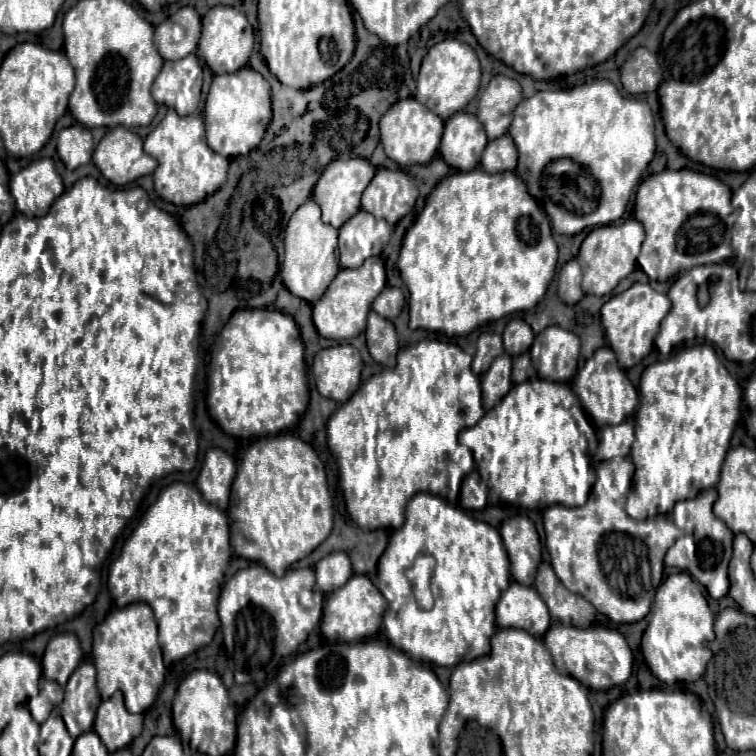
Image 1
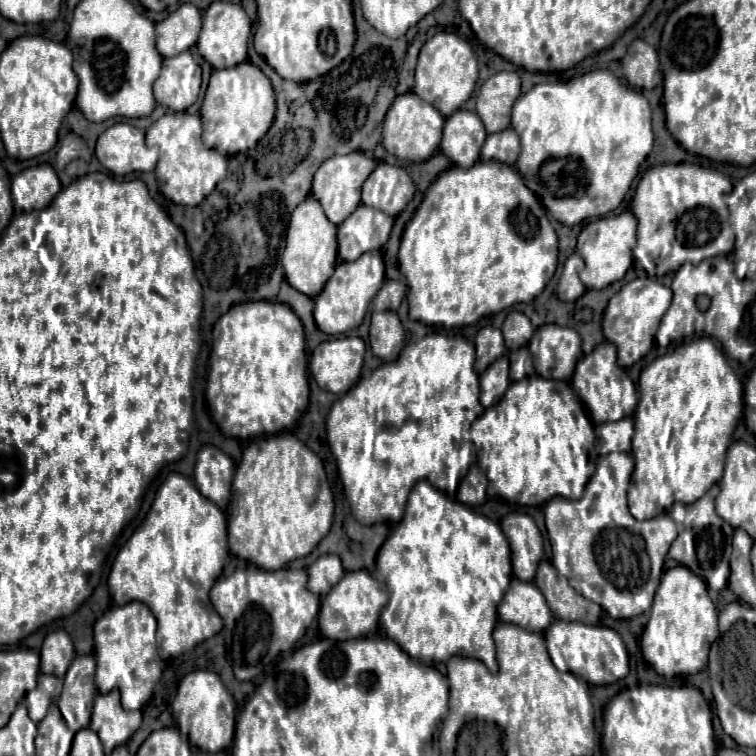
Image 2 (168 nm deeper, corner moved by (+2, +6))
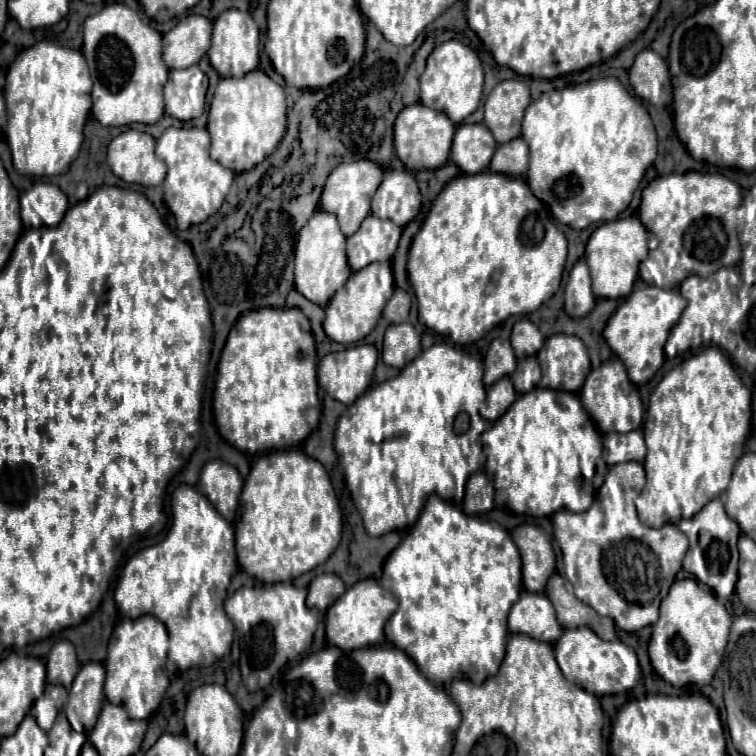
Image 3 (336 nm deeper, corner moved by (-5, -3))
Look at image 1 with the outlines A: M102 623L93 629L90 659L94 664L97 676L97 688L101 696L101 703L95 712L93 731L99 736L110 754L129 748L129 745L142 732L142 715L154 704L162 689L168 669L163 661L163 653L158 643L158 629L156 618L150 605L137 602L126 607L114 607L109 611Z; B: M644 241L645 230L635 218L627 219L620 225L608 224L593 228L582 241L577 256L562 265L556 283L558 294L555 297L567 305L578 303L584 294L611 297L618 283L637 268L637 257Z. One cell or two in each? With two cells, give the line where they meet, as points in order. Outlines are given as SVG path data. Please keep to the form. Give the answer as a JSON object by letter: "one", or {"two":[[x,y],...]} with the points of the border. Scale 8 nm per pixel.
{"A":{"two":[[101,700],[118,690],[122,694],[125,708],[132,713],[142,714]]},"B":{"two":[[576,258],[582,271],[580,287],[584,293]]}}

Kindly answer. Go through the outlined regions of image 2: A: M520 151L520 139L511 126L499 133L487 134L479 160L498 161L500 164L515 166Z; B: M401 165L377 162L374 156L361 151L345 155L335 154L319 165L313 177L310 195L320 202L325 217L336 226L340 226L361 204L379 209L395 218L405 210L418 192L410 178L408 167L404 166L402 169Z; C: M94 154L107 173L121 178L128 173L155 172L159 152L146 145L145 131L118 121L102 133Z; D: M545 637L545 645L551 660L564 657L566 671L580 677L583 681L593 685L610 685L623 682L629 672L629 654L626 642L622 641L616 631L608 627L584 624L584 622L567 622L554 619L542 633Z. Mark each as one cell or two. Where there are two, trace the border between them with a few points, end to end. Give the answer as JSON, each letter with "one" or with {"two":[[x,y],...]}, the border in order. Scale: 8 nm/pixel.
{"A":"one","B":{"two":[[377,162],[361,184],[361,203]]},"C":"one","D":"one"}

